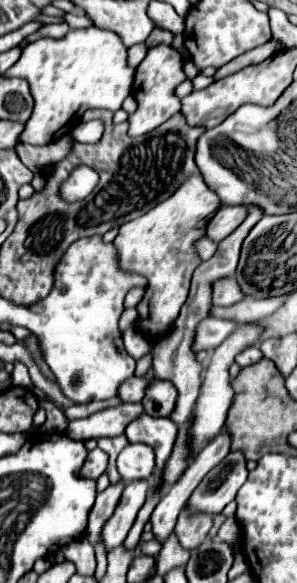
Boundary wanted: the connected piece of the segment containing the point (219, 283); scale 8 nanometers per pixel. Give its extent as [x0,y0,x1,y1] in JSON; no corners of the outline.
[212,276,244,306]

